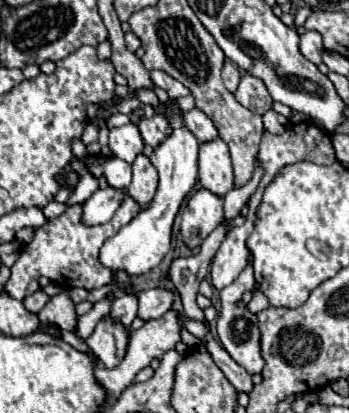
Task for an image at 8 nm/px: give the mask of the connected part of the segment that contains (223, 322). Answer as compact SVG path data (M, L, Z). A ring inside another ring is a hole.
M247 266L231 286L225 286L225 288L219 292L219 298L221 298L221 312L219 312L219 316L217 316L217 334L219 334L219 340L221 340L223 348L229 352L229 356L231 356L239 366L243 366L249 374L259 374L259 372L263 372L265 360L263 360L263 356L261 356L261 330L259 330L257 314L253 314L247 306L241 306L243 294L245 294L249 288L253 288L253 286L255 286L253 270L251 270L251 266Z

